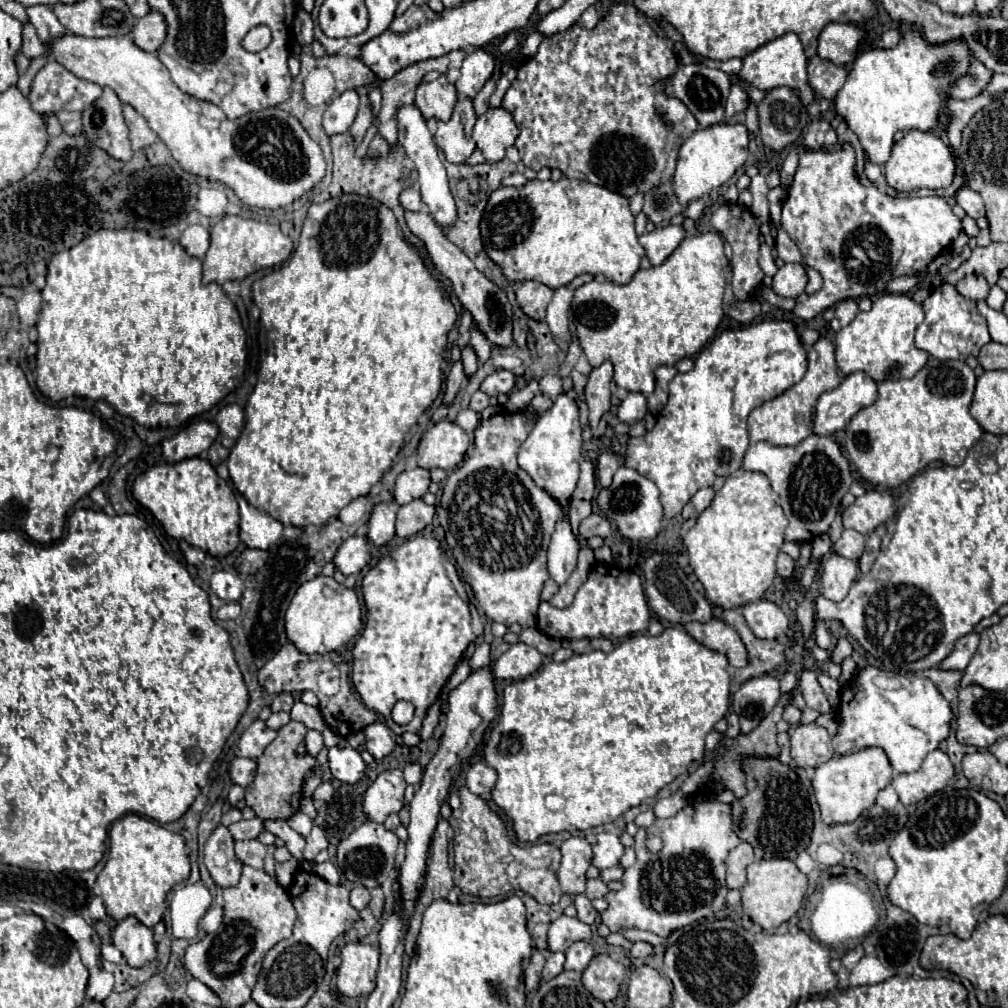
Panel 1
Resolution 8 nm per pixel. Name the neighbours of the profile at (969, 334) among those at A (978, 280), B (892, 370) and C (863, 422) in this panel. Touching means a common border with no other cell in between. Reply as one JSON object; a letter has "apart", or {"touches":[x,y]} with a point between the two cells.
{"A":{"touches":[964,295]},"B":{"touches":[914,341]},"C":{"touches":[949,359]}}

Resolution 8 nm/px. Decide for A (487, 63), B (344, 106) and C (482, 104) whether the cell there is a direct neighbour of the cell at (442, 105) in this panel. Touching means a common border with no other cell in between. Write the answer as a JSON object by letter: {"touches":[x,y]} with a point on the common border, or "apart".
{"A":{"touches":[456,90]},"B":"apart","C":"apart"}

